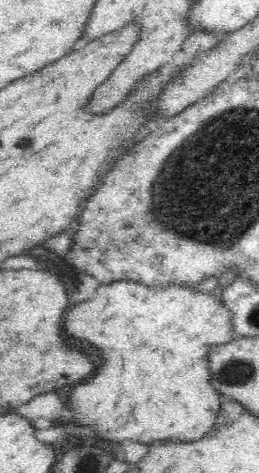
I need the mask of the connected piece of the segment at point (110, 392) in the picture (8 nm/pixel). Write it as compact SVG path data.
M120 280L115 281L113 284L101 284L97 294L83 302L83 304L77 304L71 308L71 312L67 314L67 320L65 320L65 330L71 338L79 340L79 342L89 342L93 344L99 352L101 352L101 358L103 358L103 368L97 368L83 384L79 384L77 388L73 388L69 394L65 394L65 390L62 392L63 398L69 396L69 402L65 402L65 405L69 406L69 409L73 410L73 420L61 420L63 423L73 423L73 427L81 427L84 430L86 437L99 440L102 443L109 442L122 442L125 439L129 439L131 443L139 442L147 443L149 446L151 443L157 441L175 440L175 441L196 441L203 438L213 428L223 398L221 393L213 387L211 384L212 376L211 369L209 369L209 348L217 344L225 344L234 339L233 333L233 321L231 321L233 313L229 313L229 309L225 307L223 299L221 299L221 293L218 291L217 296L213 295L213 291L206 292L199 291L195 287L187 287L185 285L169 286L145 286L144 284L135 284L133 281Z

